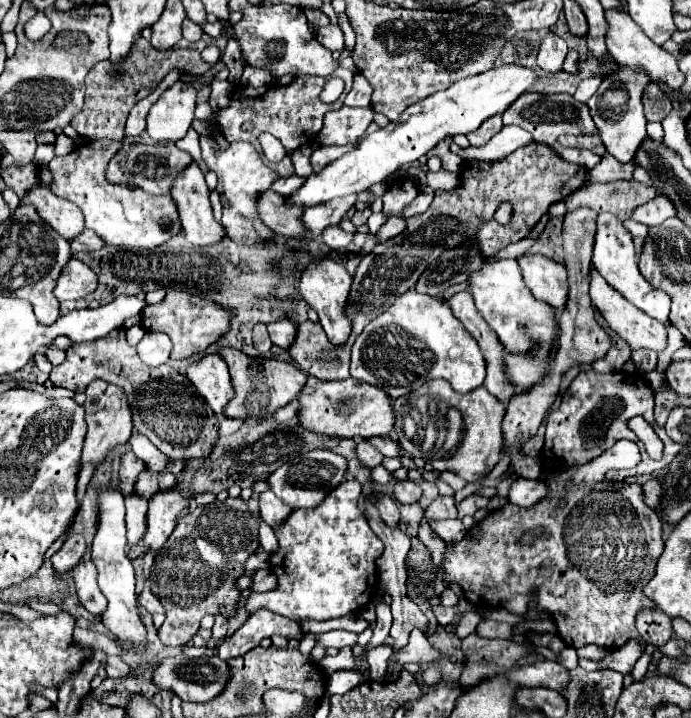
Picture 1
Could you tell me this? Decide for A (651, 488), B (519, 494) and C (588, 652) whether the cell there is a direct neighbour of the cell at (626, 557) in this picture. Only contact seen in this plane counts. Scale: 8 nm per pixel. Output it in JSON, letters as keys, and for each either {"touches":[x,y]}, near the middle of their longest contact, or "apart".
{"A":{"touches":[645,501]},"B":{"touches":[534,503]},"C":{"touches":[594,644]}}

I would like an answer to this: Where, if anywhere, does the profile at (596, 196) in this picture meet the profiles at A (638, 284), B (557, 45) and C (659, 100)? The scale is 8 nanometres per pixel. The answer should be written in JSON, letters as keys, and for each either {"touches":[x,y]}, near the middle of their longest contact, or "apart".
{"A":{"touches":[613,215]},"B":"apart","C":"apart"}

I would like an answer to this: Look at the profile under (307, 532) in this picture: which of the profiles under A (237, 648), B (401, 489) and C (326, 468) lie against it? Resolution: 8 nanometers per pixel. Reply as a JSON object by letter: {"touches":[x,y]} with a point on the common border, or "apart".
{"A":{"touches":[276,612]},"B":"apart","C":{"touches":[321,500]}}

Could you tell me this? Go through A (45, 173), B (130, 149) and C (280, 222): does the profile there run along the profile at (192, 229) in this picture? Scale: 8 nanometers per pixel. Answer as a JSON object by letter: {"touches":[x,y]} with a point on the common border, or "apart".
{"A":{"touches":[176,210]},"B":{"touches":[176,175]},"C":"apart"}

